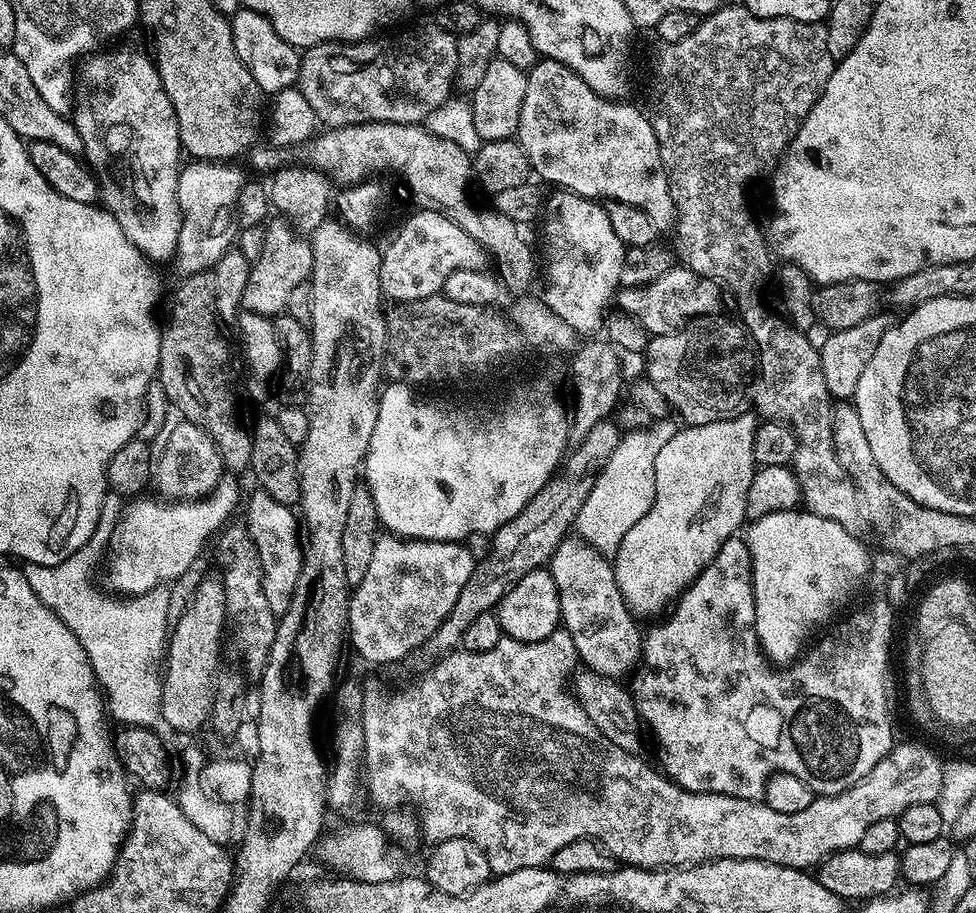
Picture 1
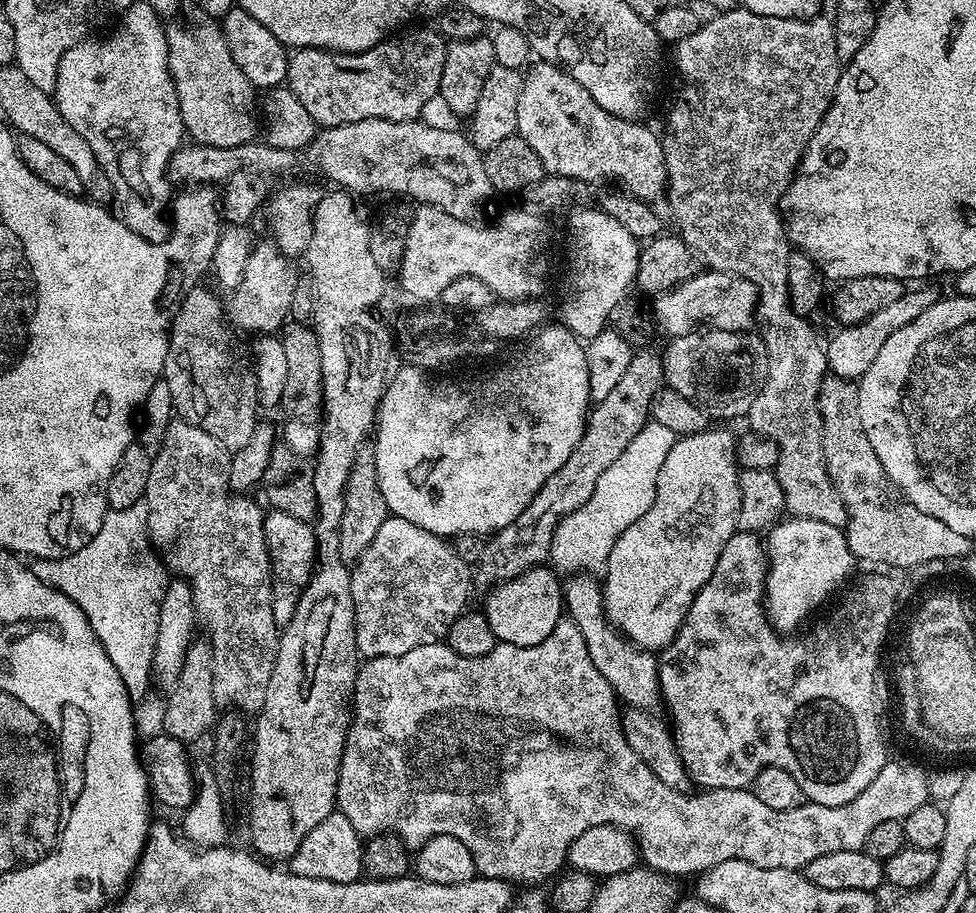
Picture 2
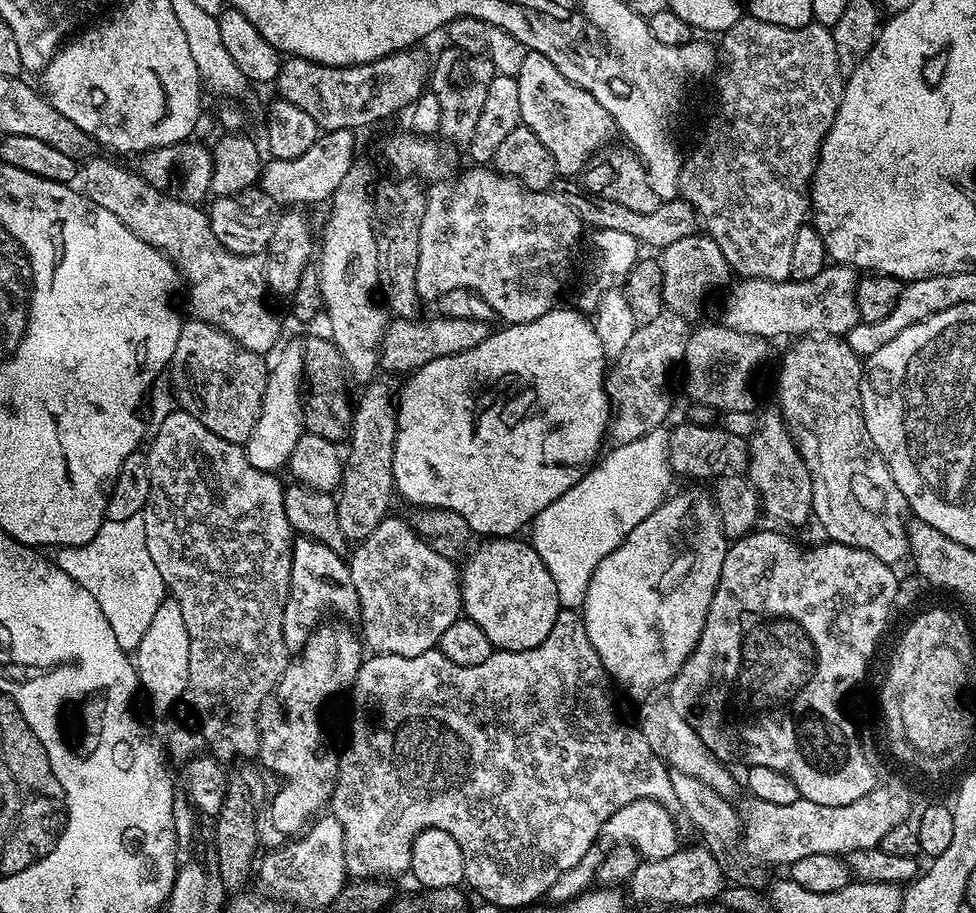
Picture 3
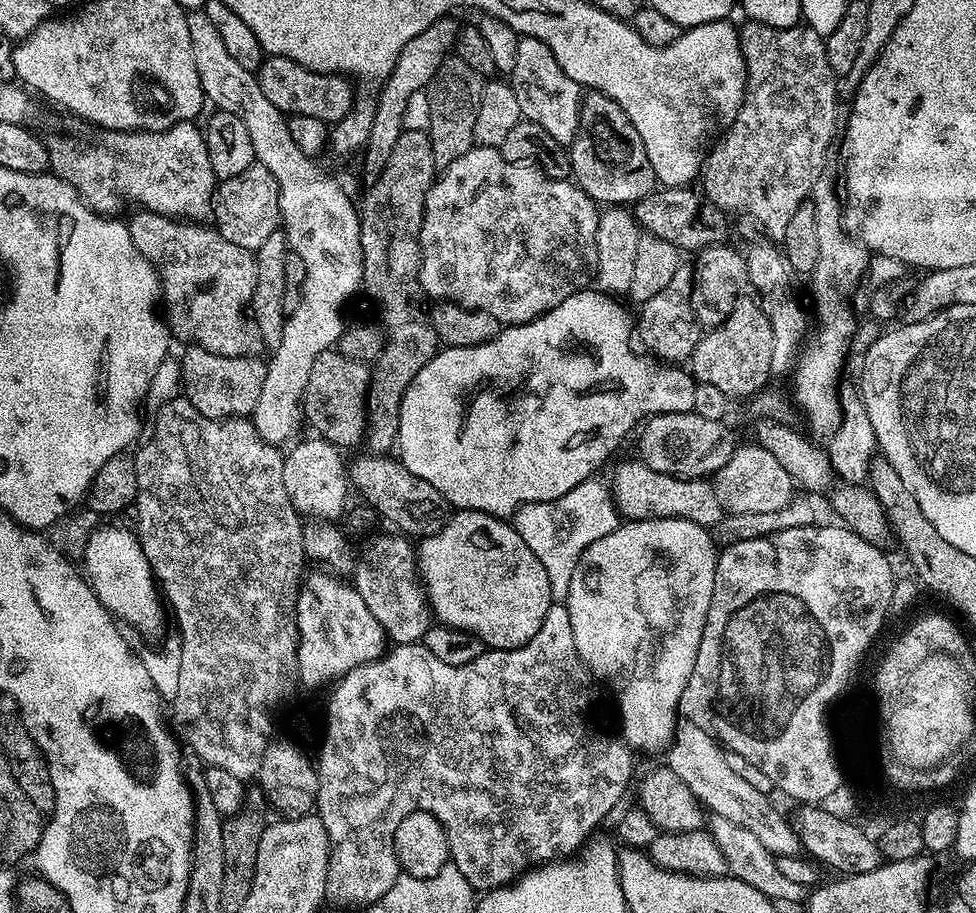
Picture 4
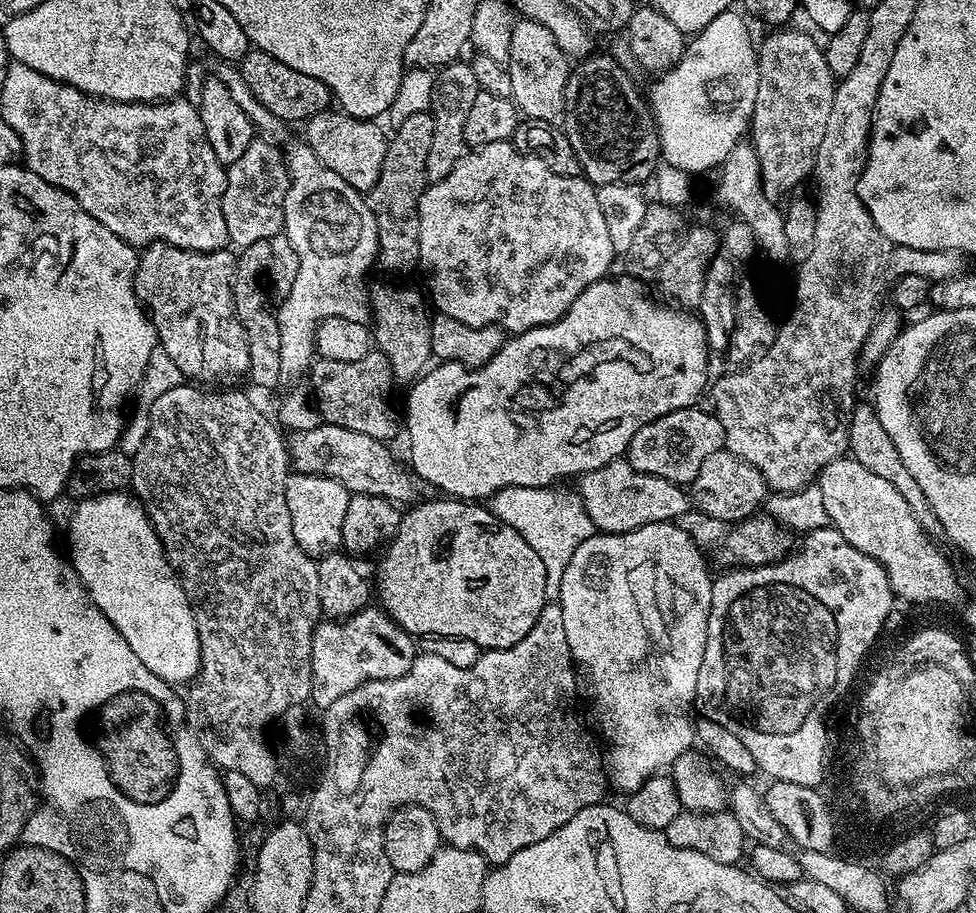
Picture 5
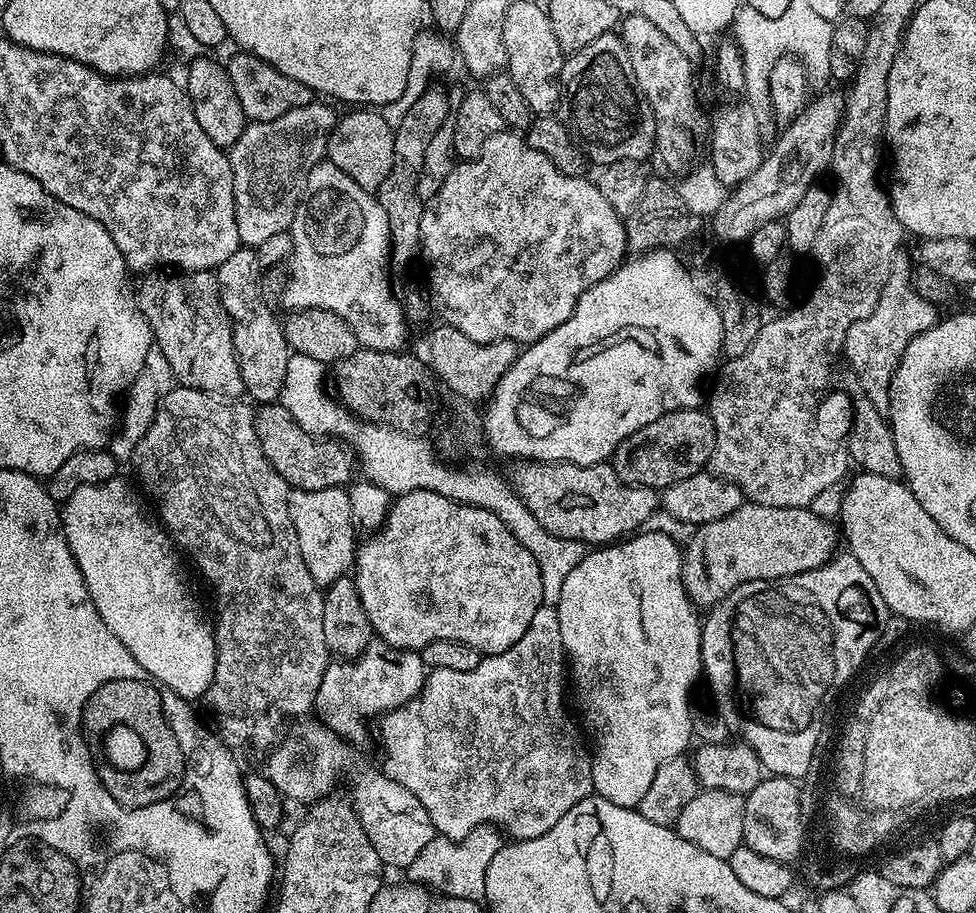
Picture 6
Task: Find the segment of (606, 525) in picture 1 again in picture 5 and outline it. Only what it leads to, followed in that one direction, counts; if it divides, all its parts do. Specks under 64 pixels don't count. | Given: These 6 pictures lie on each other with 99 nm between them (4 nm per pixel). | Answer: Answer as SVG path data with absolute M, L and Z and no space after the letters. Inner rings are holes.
M512 486L495 492L490 497L490 510L506 526L518 530L526 543L534 549L534 554L542 558L542 566L546 566L545 601L556 602L560 598L562 574L566 574L566 566L570 566L570 558L574 558L574 550L586 542L586 538L594 535L592 519L586 514L584 503L579 495L568 492L556 492L552 488L531 488L530 486Z

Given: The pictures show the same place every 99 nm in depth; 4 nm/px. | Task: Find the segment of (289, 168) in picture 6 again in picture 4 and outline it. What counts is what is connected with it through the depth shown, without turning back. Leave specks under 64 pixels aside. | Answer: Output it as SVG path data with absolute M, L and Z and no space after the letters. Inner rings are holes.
M259 162L251 164L242 174L219 181L214 193L214 227L234 246L255 250L278 231L282 224L280 198L274 174Z

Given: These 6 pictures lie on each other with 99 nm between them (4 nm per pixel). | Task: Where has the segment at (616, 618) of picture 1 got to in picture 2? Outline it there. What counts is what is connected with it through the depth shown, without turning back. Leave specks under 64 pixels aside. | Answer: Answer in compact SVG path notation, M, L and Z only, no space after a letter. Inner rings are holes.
M572 574L567 577L562 588L567 615L576 623L578 630L582 630L582 638L586 638L586 650L590 650L590 662L598 666L598 674L602 674L602 678L610 682L617 697L629 708L637 708L649 714L655 713L655 708L659 709L662 704L657 657L651 651L639 648L612 627L612 621L604 615L601 581L592 576L595 575Z

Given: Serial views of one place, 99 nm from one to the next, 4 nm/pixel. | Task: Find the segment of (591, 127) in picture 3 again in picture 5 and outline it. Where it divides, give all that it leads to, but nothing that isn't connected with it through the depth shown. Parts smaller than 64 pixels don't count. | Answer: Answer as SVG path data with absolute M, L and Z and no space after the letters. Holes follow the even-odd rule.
M523 18L513 23L510 58L506 67L510 74L510 99L521 117L545 122L556 122L563 117L570 60L558 46L554 34L546 30L546 26Z

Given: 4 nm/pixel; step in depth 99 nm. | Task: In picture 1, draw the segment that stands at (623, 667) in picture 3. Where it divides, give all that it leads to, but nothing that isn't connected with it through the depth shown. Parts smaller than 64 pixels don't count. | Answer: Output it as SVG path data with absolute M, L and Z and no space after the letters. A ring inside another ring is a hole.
M749 410L738 418L726 418L722 422L710 422L702 426L693 424L681 427L662 446L654 461L654 502L650 510L630 528L622 546L618 546L611 561L618 590L633 613L648 616L660 611L668 602L675 601L684 589L700 577L702 570L722 550L727 540L733 539L746 520L746 494L750 494L750 482L754 482L757 470L756 429L758 416Z

